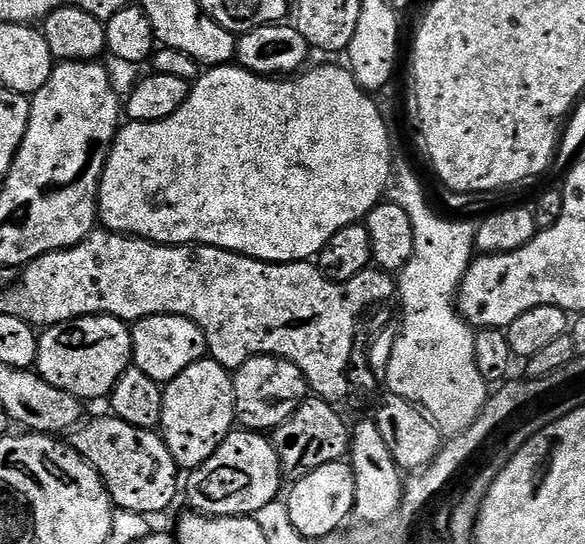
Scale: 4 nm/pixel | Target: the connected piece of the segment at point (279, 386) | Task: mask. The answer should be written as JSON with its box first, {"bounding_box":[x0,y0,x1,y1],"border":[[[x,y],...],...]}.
{"bounding_box":[232,355,310,433],"border":[[[259,355],[235,368],[232,375],[236,421],[241,428],[271,433],[280,427],[309,398],[310,388],[302,369],[276,355]]]}

